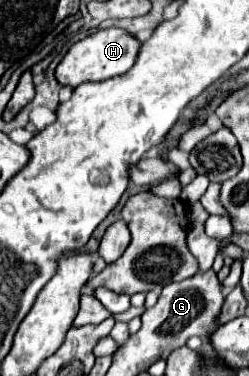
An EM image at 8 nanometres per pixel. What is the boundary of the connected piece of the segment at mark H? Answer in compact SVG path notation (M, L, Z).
M102 29L96 31L92 35L88 35L86 39L74 43L70 47L70 51L66 53L66 57L60 61L60 65L56 67L56 81L60 85L68 85L68 87L78 87L80 83L86 81L104 81L110 77L118 77L122 73L126 73L140 51L140 43L136 37L128 35L124 29Z

